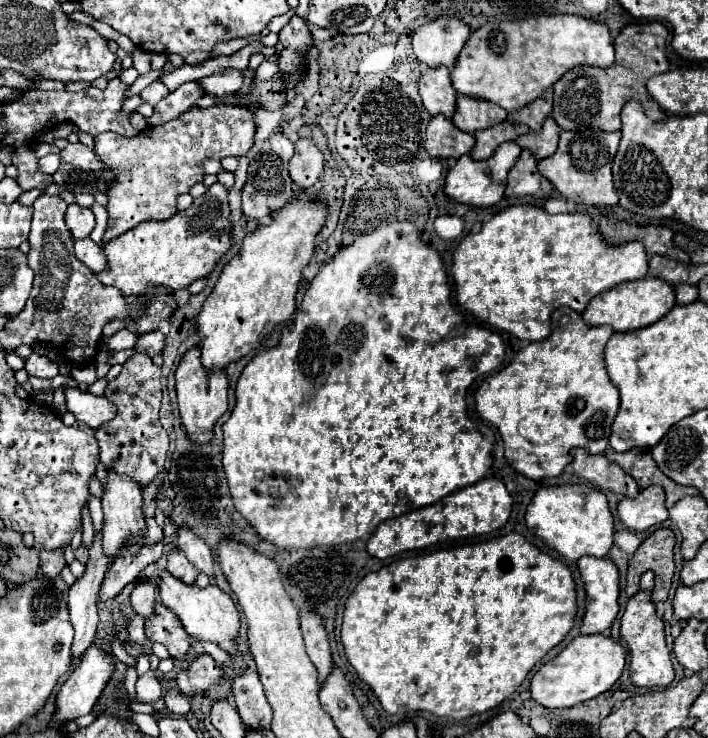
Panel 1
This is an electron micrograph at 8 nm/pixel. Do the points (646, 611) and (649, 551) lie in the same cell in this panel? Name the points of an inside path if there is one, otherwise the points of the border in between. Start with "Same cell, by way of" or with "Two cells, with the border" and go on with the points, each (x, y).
Two cells, with the border (629, 597), (635, 596), (638, 593), (641, 577), (647, 571), (652, 571), (655, 574), (655, 586), (652, 592), (652, 600), (653, 603), (655, 603)

